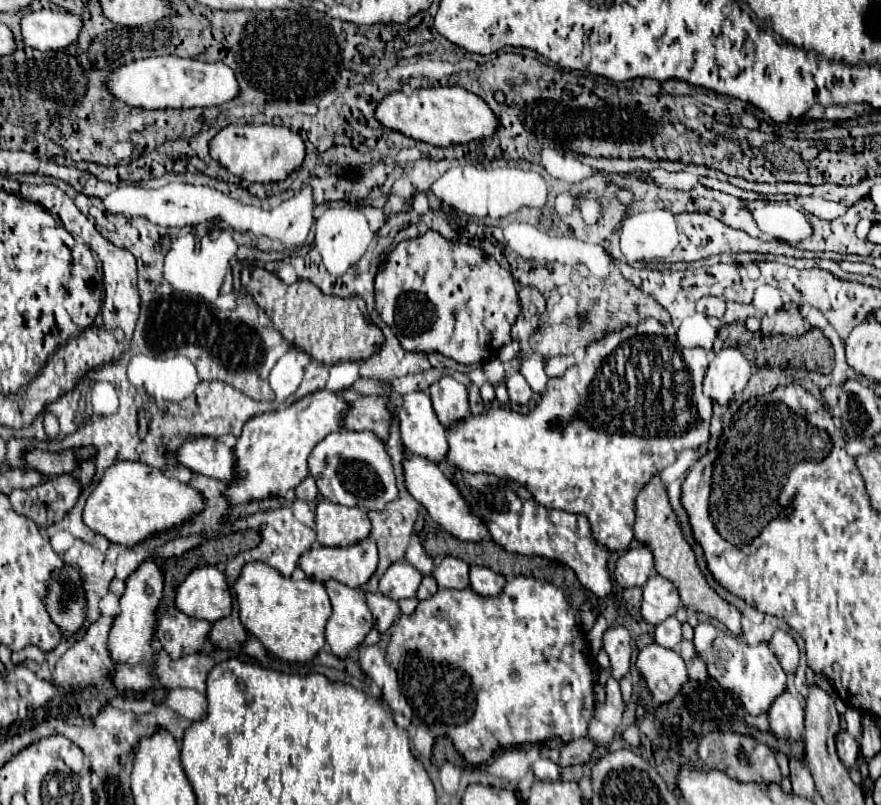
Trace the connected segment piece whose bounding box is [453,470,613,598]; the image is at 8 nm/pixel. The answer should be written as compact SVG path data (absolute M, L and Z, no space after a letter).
M457 470L453 482L457 484L463 500L473 510L473 514L487 526L491 538L507 552L527 554L527 556L537 554L549 560L563 562L575 570L579 582L595 596L607 598L611 594L613 586L607 568L607 560L611 552L609 548L605 548L593 538L591 524L583 514L549 510L535 500L523 500L509 486L505 486L501 478L491 474L469 474Z

